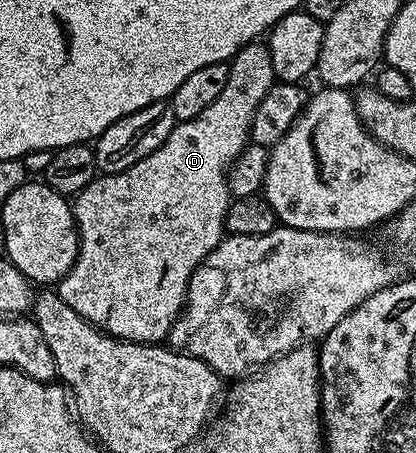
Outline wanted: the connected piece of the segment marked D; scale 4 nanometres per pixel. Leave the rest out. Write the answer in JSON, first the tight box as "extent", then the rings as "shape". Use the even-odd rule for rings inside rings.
{"extent":[58,43,277,343],"shape":[[[253,43],[242,46],[232,56],[228,65],[228,78],[226,79],[226,87],[222,87],[222,95],[218,95],[218,99],[214,99],[214,103],[210,103],[210,107],[206,107],[206,111],[202,111],[202,115],[194,115],[194,119],[189,121],[177,121],[168,138],[157,149],[150,151],[150,155],[138,159],[138,163],[126,167],[126,171],[96,176],[82,192],[75,194],[71,206],[72,214],[76,217],[76,229],[80,233],[80,253],[76,257],[74,267],[70,267],[70,271],[58,283],[58,292],[66,303],[66,307],[78,311],[78,315],[82,315],[82,319],[86,319],[103,333],[109,333],[111,337],[116,337],[120,341],[160,343],[167,338],[174,323],[180,318],[180,311],[183,309],[185,301],[188,300],[188,284],[192,273],[207,261],[210,251],[214,251],[214,247],[218,247],[218,243],[223,241],[226,236],[224,220],[230,204],[228,174],[232,172],[232,166],[240,158],[240,154],[248,148],[252,136],[252,120],[254,113],[258,111],[258,103],[262,103],[262,99],[266,99],[266,91],[270,91],[270,87],[274,84],[277,84],[277,79],[274,75],[274,62],[270,59],[267,44]]]}

